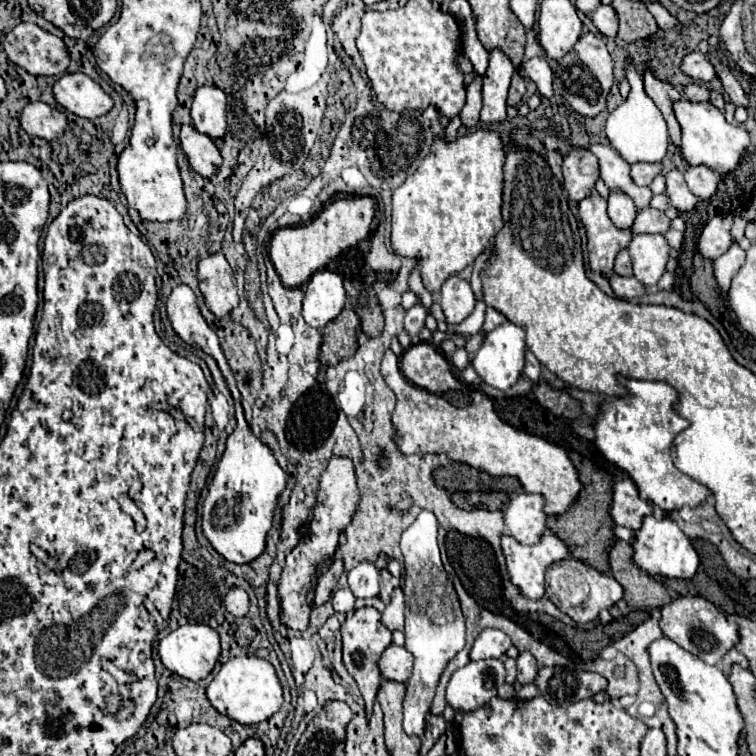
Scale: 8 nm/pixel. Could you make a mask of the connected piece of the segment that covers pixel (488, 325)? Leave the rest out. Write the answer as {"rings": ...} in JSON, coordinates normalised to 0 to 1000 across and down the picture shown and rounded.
{"rings":[[[646,407],[643,410],[643,423],[640,423],[640,439],[651,439],[651,434],[656,434],[667,426],[669,426],[669,421],[661,413],[656,413],[653,407]]]}

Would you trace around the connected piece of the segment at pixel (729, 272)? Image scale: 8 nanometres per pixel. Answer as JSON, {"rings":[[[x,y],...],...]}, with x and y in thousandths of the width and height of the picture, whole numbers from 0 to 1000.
{"rings":[[[968,323],[963,333],[958,333],[955,339],[950,339],[950,341],[944,344],[944,362],[947,362],[950,378],[955,381],[960,397],[963,397],[966,370],[968,370],[968,365],[981,354],[984,344],[987,344],[987,333],[984,333],[976,323]]]}

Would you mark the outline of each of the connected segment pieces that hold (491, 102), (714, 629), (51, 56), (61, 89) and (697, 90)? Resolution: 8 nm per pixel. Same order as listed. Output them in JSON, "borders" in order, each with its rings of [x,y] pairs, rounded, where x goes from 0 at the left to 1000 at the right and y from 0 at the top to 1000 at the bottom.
{"borders":[[[[656,63],[648,71],[648,85],[640,98],[640,140],[635,148],[638,164],[653,164],[669,159],[669,127],[675,116],[675,103],[680,98],[677,82]]],[[[929,788],[894,791],[886,799],[876,802],[873,810],[876,810],[873,831],[878,841],[892,847],[897,854],[915,862],[918,868],[929,870],[934,878],[950,878],[958,870],[958,865],[974,854],[974,847],[979,847],[974,823],[966,823],[942,796],[937,796]]],[[[24,32],[5,50],[11,79],[45,101],[82,101],[93,71],[87,58],[48,32]]],[[[108,95],[85,98],[74,106],[71,127],[90,148],[116,159],[143,151],[151,140],[151,132],[135,119],[135,114]]],[[[910,111],[910,114],[905,114],[905,127],[913,135],[937,135],[939,132],[939,119],[929,111]]]]}

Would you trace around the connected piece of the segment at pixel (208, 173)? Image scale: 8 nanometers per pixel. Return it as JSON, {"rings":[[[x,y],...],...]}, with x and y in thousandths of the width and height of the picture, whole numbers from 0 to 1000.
{"rings":[[[241,167],[238,190],[241,190],[243,204],[251,212],[251,220],[265,233],[280,235],[288,228],[288,222],[294,217],[294,206],[291,206],[291,198],[286,196],[286,190],[275,180],[259,175],[254,167]]]}

